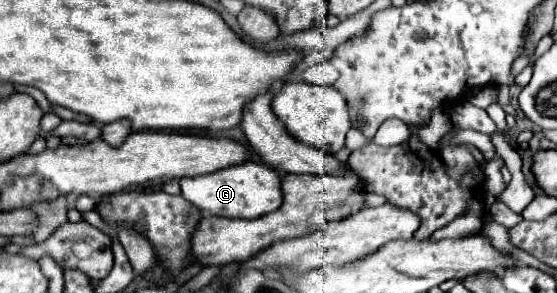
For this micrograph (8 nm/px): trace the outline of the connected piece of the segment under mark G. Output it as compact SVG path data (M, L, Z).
M245 161L241 165L231 165L227 169L219 169L207 175L185 177L181 179L181 195L199 207L203 213L231 217L231 219L255 219L265 213L275 211L283 201L281 177L275 169L265 163Z

